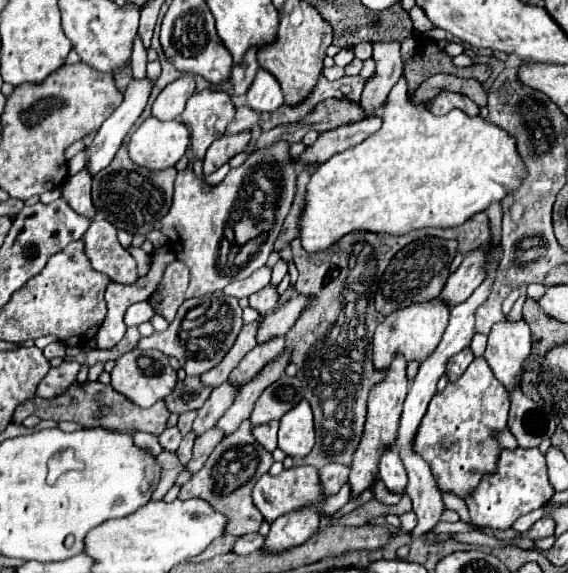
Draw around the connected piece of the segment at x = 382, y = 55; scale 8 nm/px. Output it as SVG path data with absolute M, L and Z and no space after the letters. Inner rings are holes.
M399 42L373 44L373 60L377 68L373 76L365 82L361 96L361 106L367 110L367 116L373 116L381 108L381 104L389 96L389 90L403 72L399 48L401 48Z

